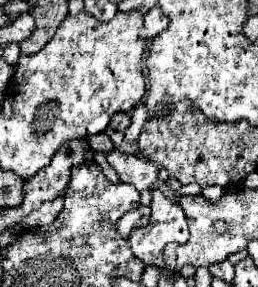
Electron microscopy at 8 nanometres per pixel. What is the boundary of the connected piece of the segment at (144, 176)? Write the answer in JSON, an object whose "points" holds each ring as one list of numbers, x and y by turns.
{"points":[[113,149,107,153,107,163,117,171,123,183,131,183,139,191,151,189,151,185,157,181,159,167,153,161,147,161,133,153,121,153]]}

